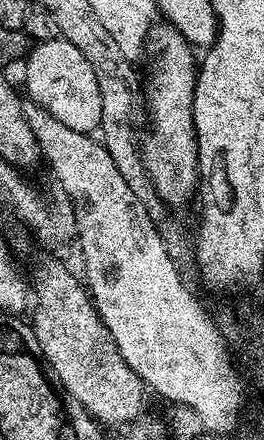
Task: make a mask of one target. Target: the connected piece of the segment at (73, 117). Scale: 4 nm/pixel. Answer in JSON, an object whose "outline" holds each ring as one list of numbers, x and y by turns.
{"outline":[[63,38,37,43,29,51,22,67,24,67,24,88,28,91,26,96,29,101,40,104,63,125,70,126,71,130,92,134,99,129,102,118,102,94,98,94,98,78,94,70,90,70,90,62,82,58,78,46,74,46,69,40]]}

